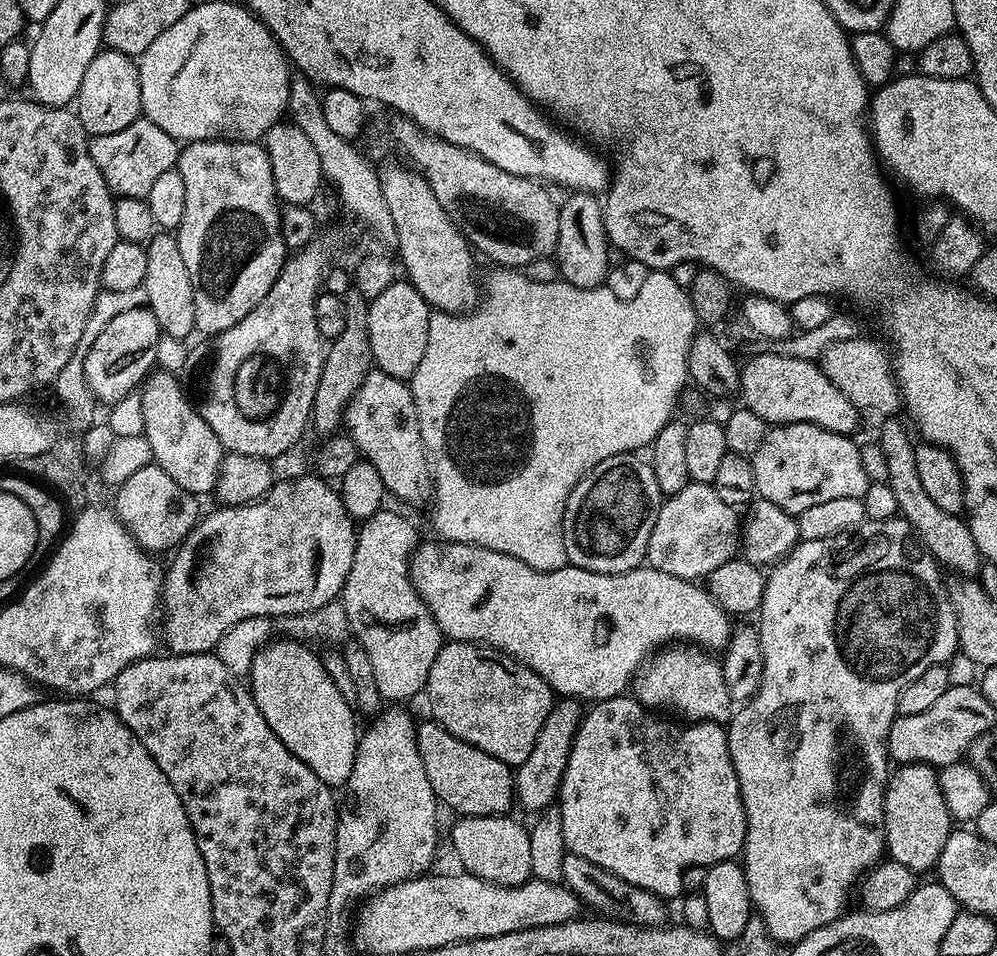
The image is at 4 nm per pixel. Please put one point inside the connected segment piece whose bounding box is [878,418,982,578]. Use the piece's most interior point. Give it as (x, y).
(946, 537)

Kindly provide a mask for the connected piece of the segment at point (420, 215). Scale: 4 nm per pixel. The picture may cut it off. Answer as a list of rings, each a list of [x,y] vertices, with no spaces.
[[[399,163],[381,167],[378,175],[382,198],[386,198],[390,218],[394,218],[394,247],[400,251],[398,260],[403,275],[422,294],[429,309],[453,314],[470,312],[482,299],[482,284],[478,276],[476,280],[474,249],[452,216],[446,214],[442,202],[434,198],[434,190],[430,190],[423,176],[407,163]]]

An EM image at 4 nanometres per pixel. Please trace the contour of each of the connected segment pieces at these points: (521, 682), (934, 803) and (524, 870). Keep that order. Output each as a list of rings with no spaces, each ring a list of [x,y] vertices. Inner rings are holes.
[[[448,640],[440,645],[438,658],[434,658],[434,666],[430,666],[426,673],[426,692],[427,688],[428,704],[432,707],[431,719],[450,730],[454,738],[470,742],[470,746],[509,766],[519,766],[530,758],[530,750],[534,750],[538,732],[542,730],[554,703],[552,687],[541,676],[534,674],[534,670],[496,648],[472,644],[469,640]]]
[[[901,764],[888,777],[884,790],[884,842],[889,857],[910,871],[917,874],[931,873],[938,862],[938,854],[942,854],[942,846],[946,846],[946,838],[954,831],[954,821],[948,807],[946,798],[942,798],[940,774],[931,764]]]
[[[511,815],[459,817],[452,828],[452,848],[460,859],[459,867],[471,876],[507,888],[533,879],[528,828],[512,819]]]

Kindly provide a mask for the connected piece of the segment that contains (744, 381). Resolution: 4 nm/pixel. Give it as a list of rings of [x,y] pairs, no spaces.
[[[770,353],[753,355],[750,360],[740,370],[739,395],[744,396],[743,407],[753,411],[765,424],[813,424],[843,436],[855,433],[856,407],[826,378],[819,363]]]

